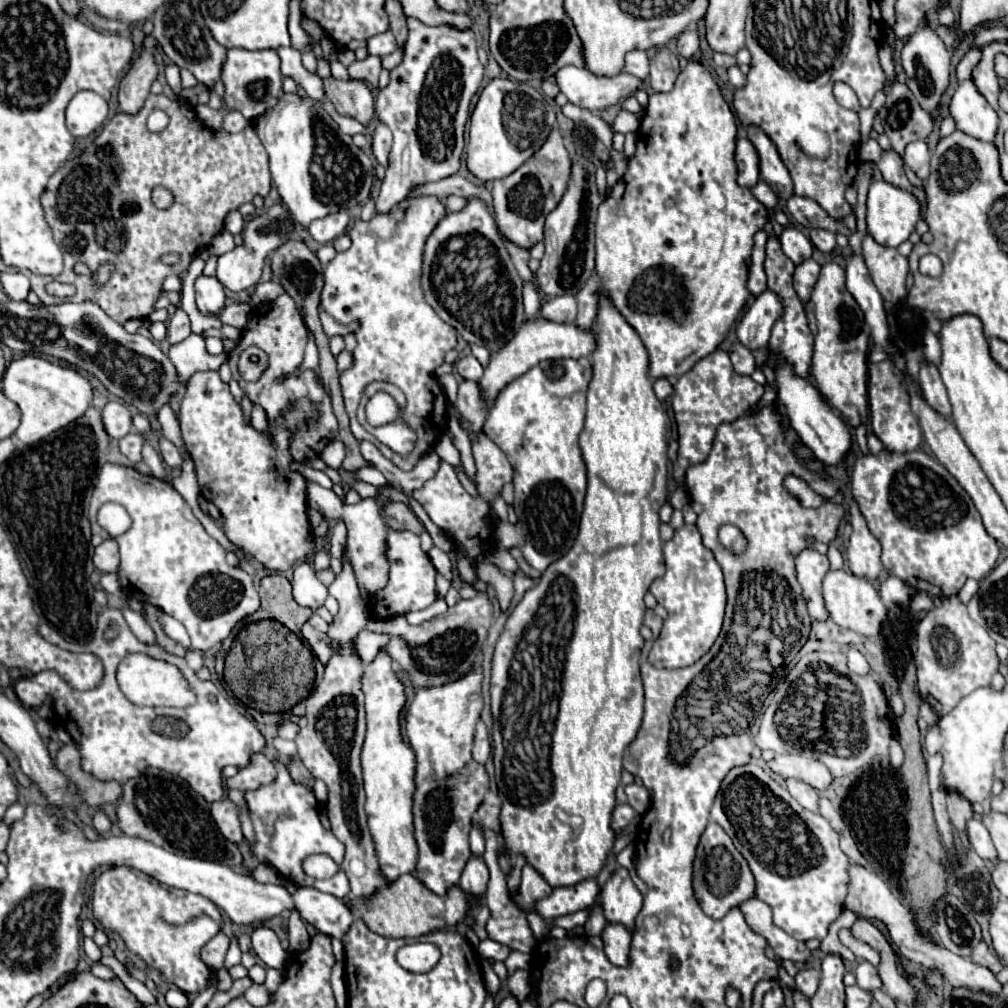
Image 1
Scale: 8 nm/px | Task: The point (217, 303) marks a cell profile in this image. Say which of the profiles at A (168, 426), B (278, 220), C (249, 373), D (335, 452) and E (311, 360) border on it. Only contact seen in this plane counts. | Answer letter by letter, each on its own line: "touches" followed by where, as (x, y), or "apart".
A: apart
B: touches (220, 284)
C: apart
D: apart
E: apart

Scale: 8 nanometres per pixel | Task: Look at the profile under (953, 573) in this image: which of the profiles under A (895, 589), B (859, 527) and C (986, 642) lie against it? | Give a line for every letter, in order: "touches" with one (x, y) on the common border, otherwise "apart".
A: touches (900, 579)
B: touches (869, 530)
C: touches (949, 595)

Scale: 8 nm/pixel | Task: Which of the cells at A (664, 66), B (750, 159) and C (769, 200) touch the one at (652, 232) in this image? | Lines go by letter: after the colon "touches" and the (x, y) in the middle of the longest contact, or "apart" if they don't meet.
A: touches (673, 85)
B: touches (736, 166)
C: touches (758, 199)

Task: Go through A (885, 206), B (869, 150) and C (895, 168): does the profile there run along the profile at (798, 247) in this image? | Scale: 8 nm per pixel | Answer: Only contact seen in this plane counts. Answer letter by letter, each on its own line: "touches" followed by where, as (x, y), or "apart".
A: apart
B: apart
C: apart

